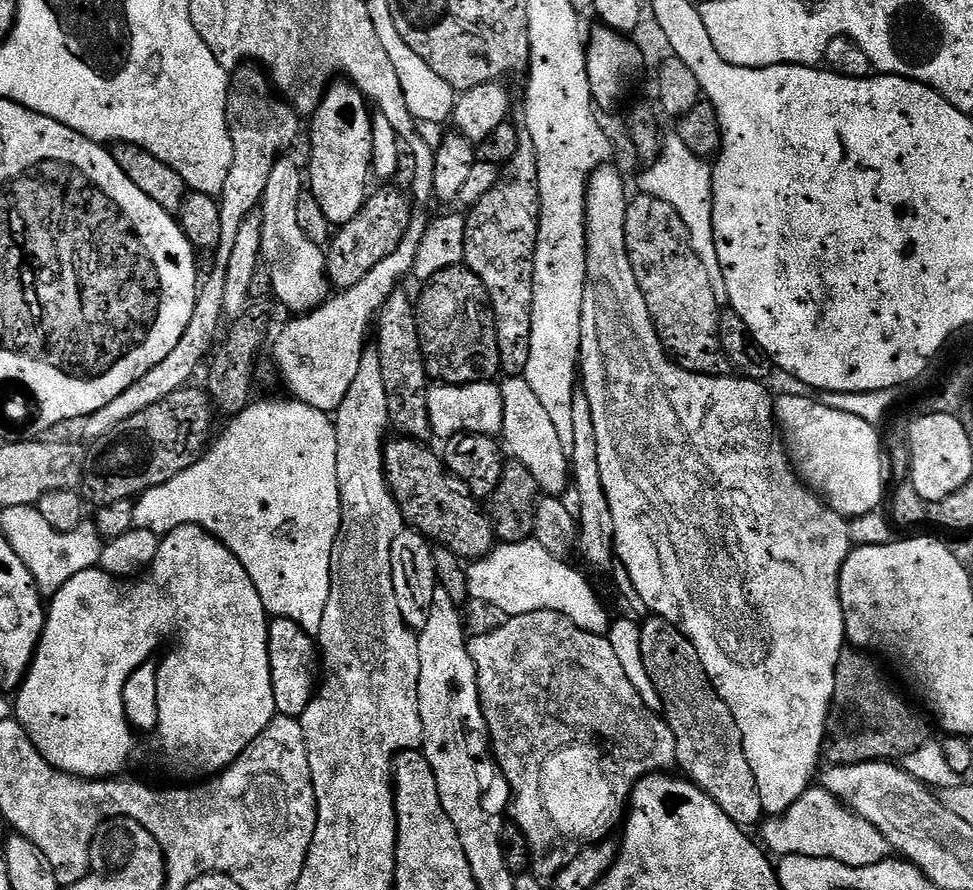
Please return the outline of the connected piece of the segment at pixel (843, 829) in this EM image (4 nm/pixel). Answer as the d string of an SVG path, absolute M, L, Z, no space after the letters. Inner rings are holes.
M823 786L808 788L786 813L765 819L761 830L767 851L780 858L790 855L816 857L861 868L874 866L890 856L886 837Z

